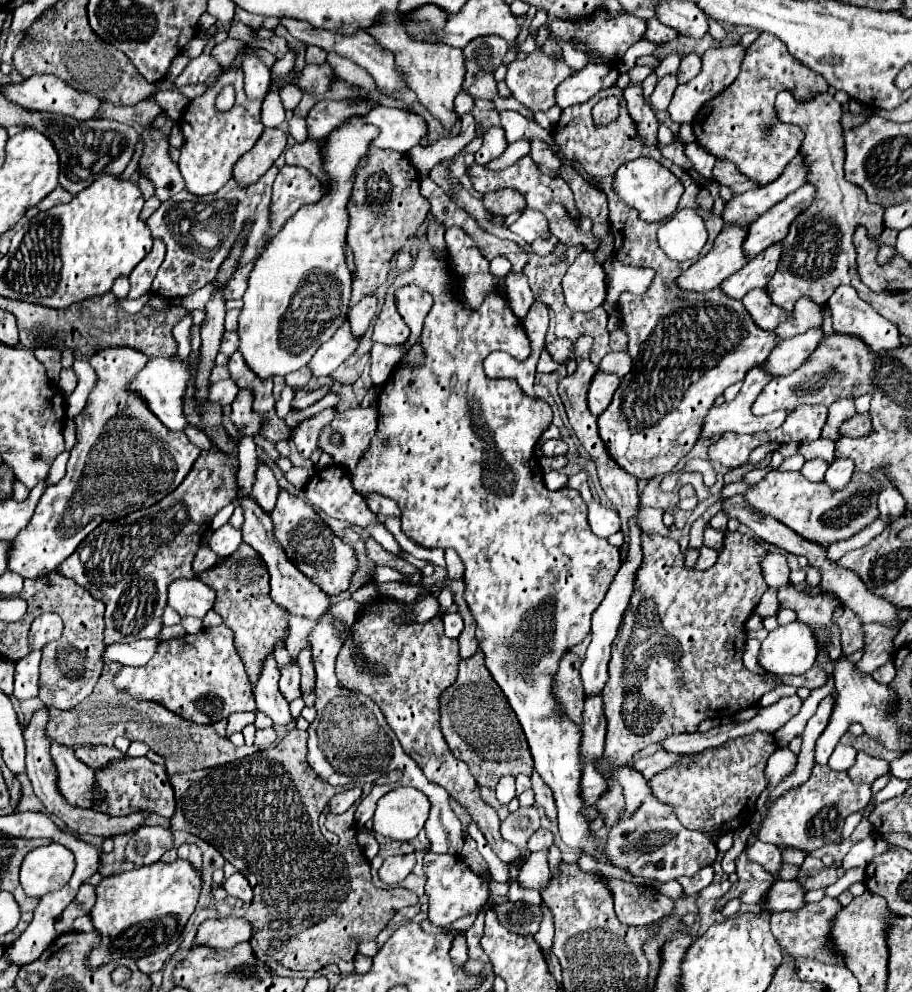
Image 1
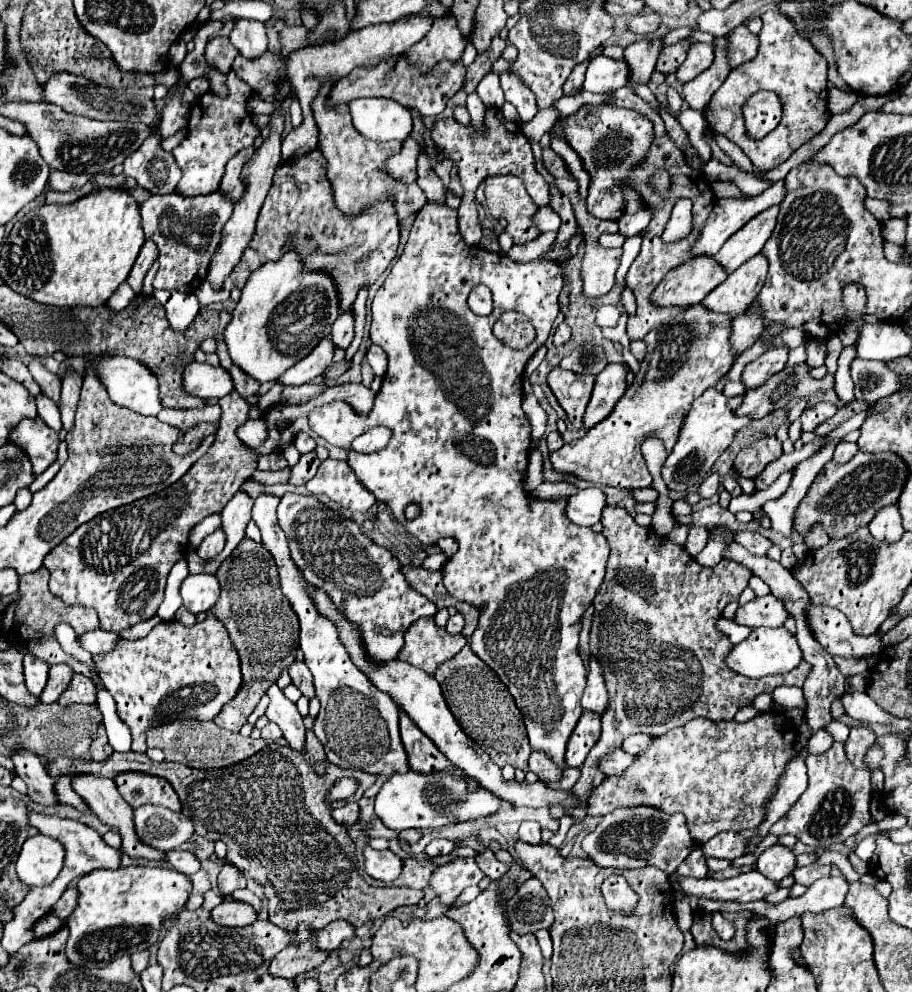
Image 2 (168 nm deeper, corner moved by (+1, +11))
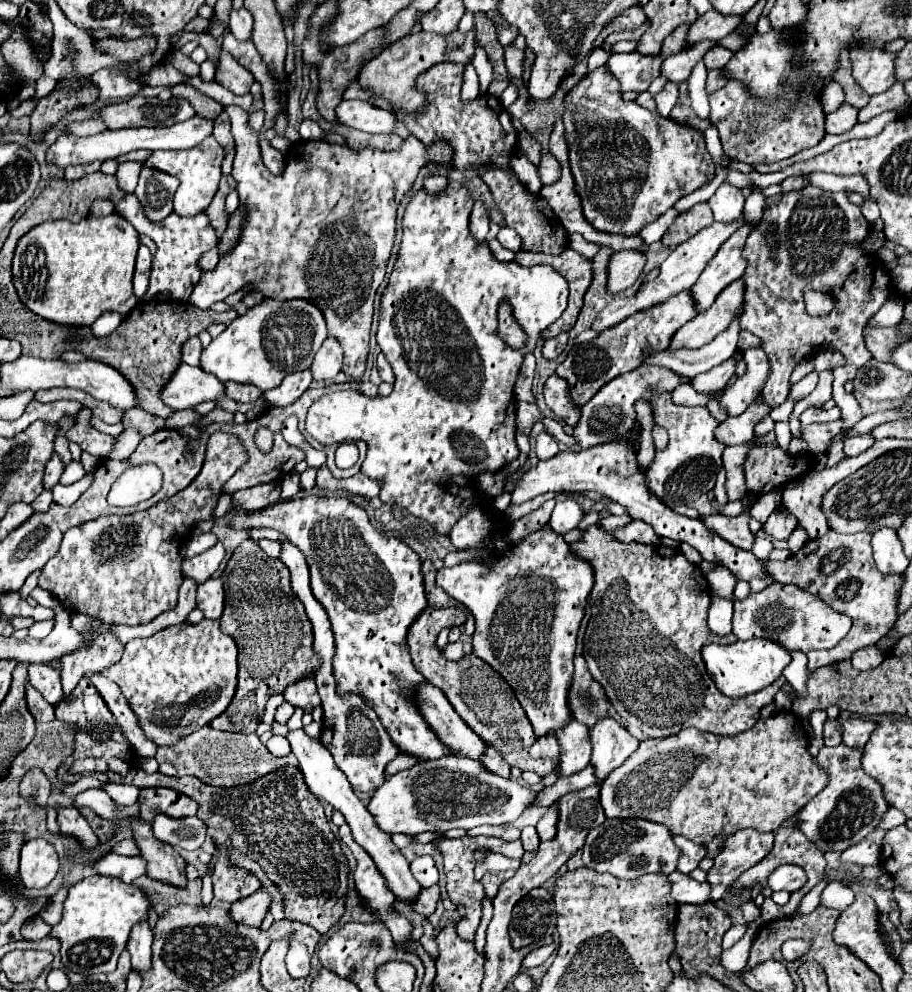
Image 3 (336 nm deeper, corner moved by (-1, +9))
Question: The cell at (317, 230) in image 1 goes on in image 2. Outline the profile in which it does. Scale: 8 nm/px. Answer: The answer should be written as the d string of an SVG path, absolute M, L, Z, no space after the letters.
M284 249L278 261L268 261L250 273L242 297L226 327L232 361L256 381L276 381L286 369L306 357L340 315L338 287L324 269L306 269L296 249Z

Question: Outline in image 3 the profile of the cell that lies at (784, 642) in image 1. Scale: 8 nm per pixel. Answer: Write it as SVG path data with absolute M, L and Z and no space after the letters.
M750 639L750 641L736 641L730 645L716 645L706 643L702 649L702 659L706 665L708 675L716 683L718 691L726 697L744 697L756 693L768 685L772 685L784 671L784 667L792 661L790 653L782 649L774 641L766 639Z

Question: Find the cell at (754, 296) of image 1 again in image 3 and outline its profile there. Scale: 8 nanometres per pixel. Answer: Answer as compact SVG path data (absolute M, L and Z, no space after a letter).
M730 357L728 361L724 361L722 365L698 375L692 379L692 387L698 391L698 393L706 393L706 395L714 395L722 389L722 385L728 383L728 379L734 375L734 369L736 369L736 361L734 357Z

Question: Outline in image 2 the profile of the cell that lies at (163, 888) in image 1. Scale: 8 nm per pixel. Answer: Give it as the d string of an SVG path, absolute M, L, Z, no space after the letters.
M130 865L118 869L96 869L84 875L76 887L80 891L80 899L74 913L66 919L66 927L70 929L66 953L68 959L78 967L92 969L92 967L106 967L108 963L112 963L112 959L118 959L120 955L132 955L136 951L150 949L154 943L158 943L164 921L172 919L186 905L192 893L192 879L174 869Z

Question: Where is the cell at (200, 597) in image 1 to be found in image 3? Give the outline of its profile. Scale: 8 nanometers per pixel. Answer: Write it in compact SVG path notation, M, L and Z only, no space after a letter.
M220 579L204 581L198 587L198 609L206 619L220 619L224 611L224 587Z

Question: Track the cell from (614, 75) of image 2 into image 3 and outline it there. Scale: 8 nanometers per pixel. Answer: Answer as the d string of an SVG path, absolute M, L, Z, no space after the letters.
M616 53L610 55L606 67L620 81L622 91L646 91L648 85L660 75L662 59L642 53Z

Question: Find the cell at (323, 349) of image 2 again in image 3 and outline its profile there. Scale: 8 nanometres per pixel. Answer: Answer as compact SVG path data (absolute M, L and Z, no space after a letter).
M306 369L302 373L290 373L290 377L286 377L286 381L282 381L280 387L276 387L272 391L264 391L262 399L270 407L288 407L296 399L300 399L300 395L310 387L310 383L312 383L310 369Z

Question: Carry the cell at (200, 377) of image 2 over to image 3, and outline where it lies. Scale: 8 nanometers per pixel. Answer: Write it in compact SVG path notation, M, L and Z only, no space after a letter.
M186 363L178 365L160 391L164 405L174 411L190 409L202 401L214 401L216 397L224 397L224 385L216 377L202 373L200 367L190 367Z

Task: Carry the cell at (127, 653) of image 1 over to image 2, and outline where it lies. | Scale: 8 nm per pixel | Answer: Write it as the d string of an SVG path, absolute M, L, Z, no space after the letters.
M96 629L96 631L88 631L86 635L80 637L80 643L86 651L90 651L92 655L102 655L102 653L110 653L116 649L116 645L124 641L118 633L114 631L104 631L104 629Z

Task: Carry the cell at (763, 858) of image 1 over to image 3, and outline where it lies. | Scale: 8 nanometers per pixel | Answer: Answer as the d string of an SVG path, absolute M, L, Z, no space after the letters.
M780 865L778 869L774 869L774 873L770 875L770 889L772 891L788 891L794 893L798 889L802 889L806 885L806 871L796 867L796 865Z

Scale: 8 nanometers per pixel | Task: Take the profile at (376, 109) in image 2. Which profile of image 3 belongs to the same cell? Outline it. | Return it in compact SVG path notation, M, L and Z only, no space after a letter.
M340 101L336 107L336 117L346 127L366 131L366 133L392 133L396 125L396 115L384 109L374 109L364 101Z

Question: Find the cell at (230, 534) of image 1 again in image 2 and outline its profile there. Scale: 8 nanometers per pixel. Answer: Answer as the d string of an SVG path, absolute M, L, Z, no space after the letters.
M218 527L214 533L210 533L210 535L200 543L198 555L200 555L202 559L212 559L212 557L216 557L216 555L224 549L224 545L226 545L226 533L224 533L222 527Z

